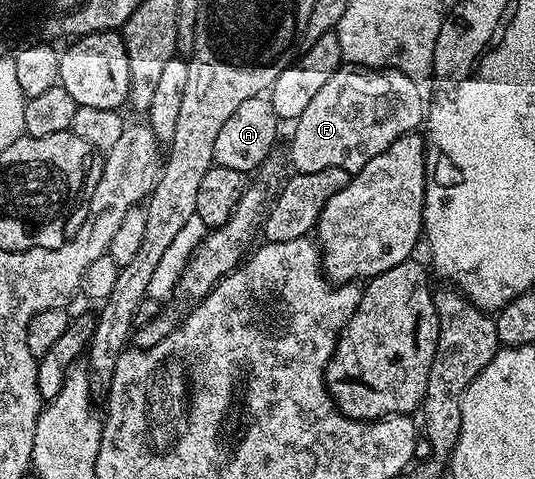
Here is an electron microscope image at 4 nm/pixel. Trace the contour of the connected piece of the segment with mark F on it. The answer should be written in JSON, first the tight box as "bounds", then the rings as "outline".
{"bounds":[291,66,425,174],"outline":[[[341,66],[321,86],[321,90],[309,101],[305,114],[294,121],[295,133],[291,136],[291,164],[295,172],[313,174],[313,170],[329,170],[329,166],[341,166],[352,174],[360,172],[381,150],[389,150],[397,138],[416,131],[425,120],[425,96],[419,93],[420,85],[410,80],[403,72],[381,68]]]}

